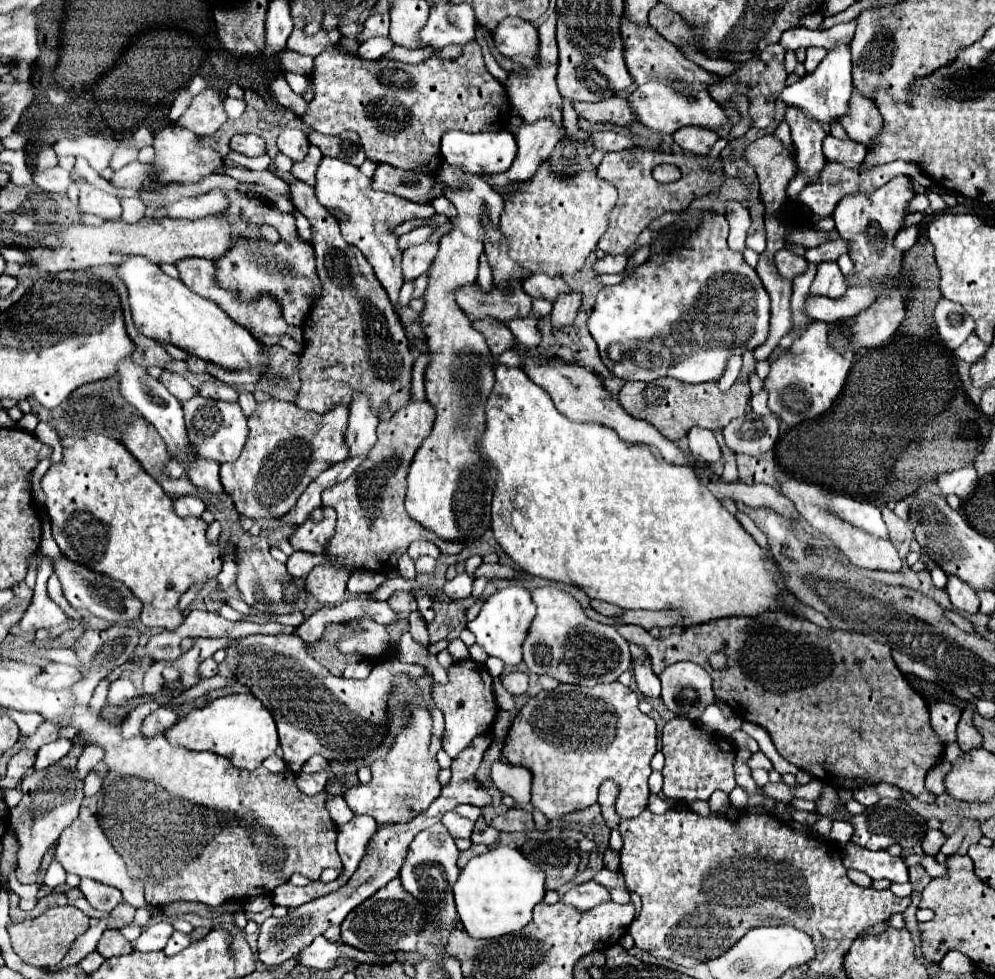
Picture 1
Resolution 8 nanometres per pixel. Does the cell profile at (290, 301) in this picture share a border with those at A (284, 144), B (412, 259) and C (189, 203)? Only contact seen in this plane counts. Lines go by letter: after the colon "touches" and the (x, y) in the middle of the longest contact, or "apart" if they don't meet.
A: apart
B: apart
C: touches (227, 200)

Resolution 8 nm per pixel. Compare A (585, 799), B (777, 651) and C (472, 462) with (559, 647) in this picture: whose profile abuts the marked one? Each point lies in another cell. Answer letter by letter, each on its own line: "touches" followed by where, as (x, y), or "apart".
A: touches (589, 686)
B: touches (622, 636)
C: apart

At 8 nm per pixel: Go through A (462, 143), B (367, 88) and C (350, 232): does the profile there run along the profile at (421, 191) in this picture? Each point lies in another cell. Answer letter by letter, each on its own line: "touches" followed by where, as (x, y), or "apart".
A: apart
B: touches (407, 169)
C: touches (396, 194)

